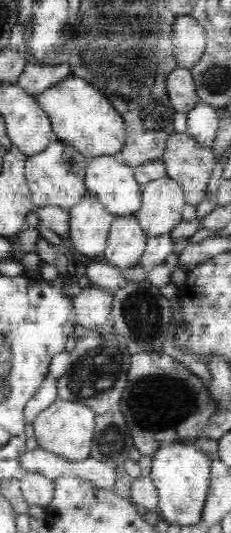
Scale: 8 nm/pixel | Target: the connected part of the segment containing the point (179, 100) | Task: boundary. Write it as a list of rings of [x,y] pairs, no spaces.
[[[177,66],[171,71],[166,79],[166,88],[171,106],[176,112],[188,112],[200,101],[196,95],[196,84],[194,83],[190,68]]]

